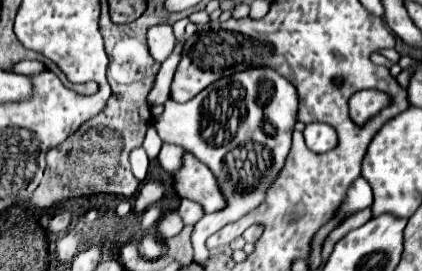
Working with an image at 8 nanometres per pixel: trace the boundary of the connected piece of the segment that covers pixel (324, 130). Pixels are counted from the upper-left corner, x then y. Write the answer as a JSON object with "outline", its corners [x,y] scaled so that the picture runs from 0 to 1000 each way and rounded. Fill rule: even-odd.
{"outline":[[[730,454],[720,469],[725,542],[744,565],[773,565],[796,542],[801,506],[796,483],[777,454]]]}

